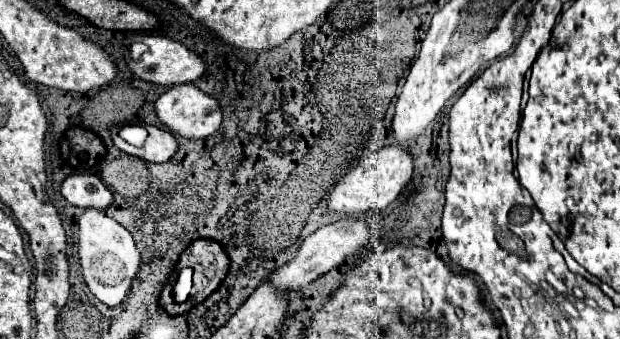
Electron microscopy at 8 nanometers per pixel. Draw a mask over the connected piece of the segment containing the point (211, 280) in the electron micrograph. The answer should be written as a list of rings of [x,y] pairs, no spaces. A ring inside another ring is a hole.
[[[195,239],[195,241],[181,253],[181,257],[179,257],[179,261],[177,261],[177,265],[175,265],[175,271],[171,271],[171,275],[169,275],[171,285],[165,283],[165,287],[161,289],[159,307],[161,307],[167,315],[171,315],[171,317],[173,317],[173,315],[183,315],[185,311],[189,311],[189,309],[195,307],[197,303],[205,301],[205,299],[219,287],[219,283],[225,279],[227,271],[229,271],[229,257],[227,257],[223,245],[219,245],[217,241],[211,241],[211,239]],[[181,267],[191,267],[191,269],[193,269],[193,291],[191,291],[189,299],[179,305],[179,303],[175,303],[175,301],[171,299],[171,289],[173,289],[173,283],[175,283],[175,279],[177,279],[175,273],[177,273]]]

